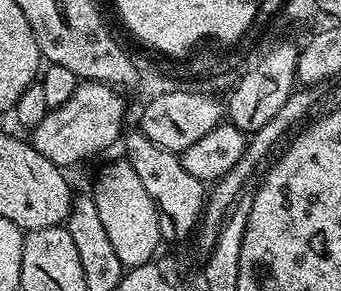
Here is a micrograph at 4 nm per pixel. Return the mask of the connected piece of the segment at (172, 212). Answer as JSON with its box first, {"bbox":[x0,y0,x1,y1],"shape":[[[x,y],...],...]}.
{"bbox":[123,129,205,243],"shape":[[[137,129],[128,132],[123,139],[125,145],[125,159],[131,164],[139,176],[149,197],[153,199],[159,211],[160,233],[168,243],[175,243],[178,239],[187,238],[200,226],[205,202],[205,185],[197,181],[181,165],[179,155],[154,144]]]}

